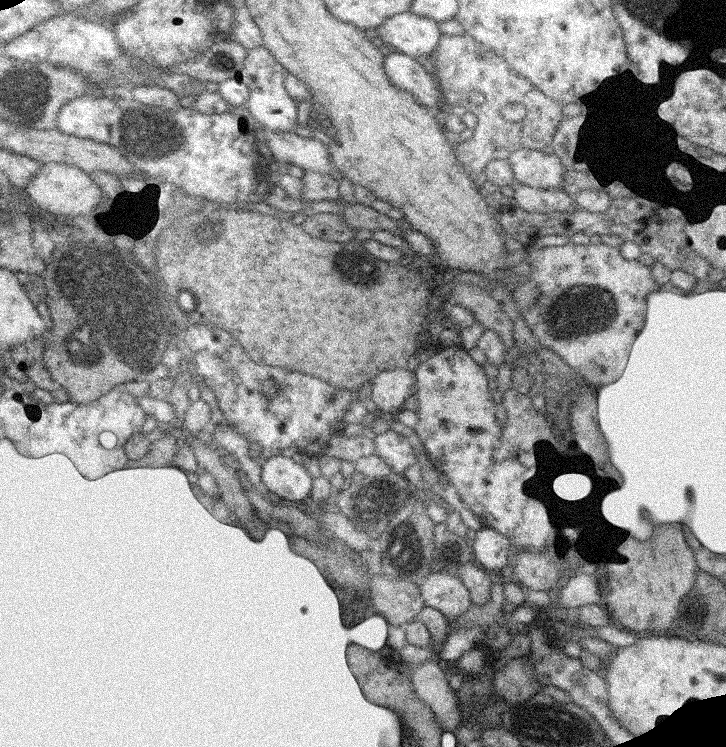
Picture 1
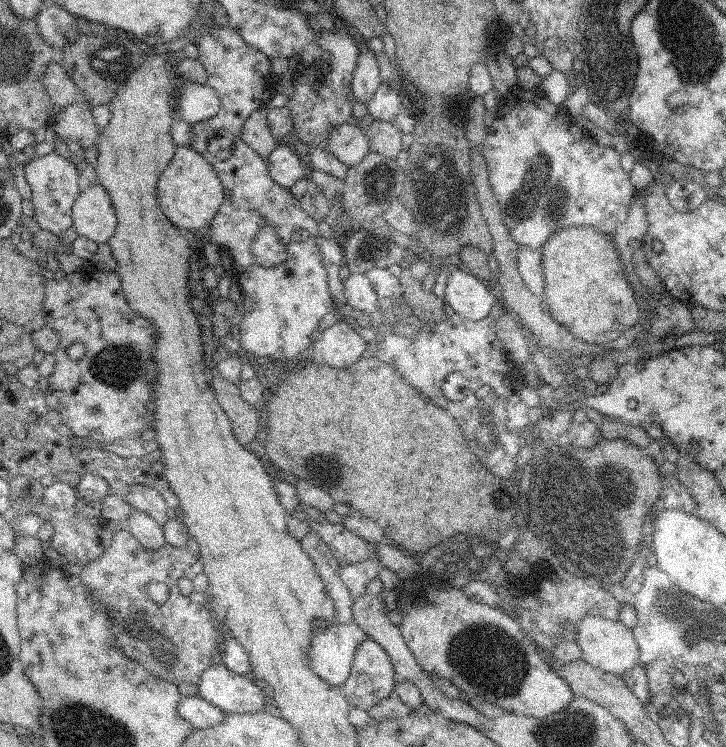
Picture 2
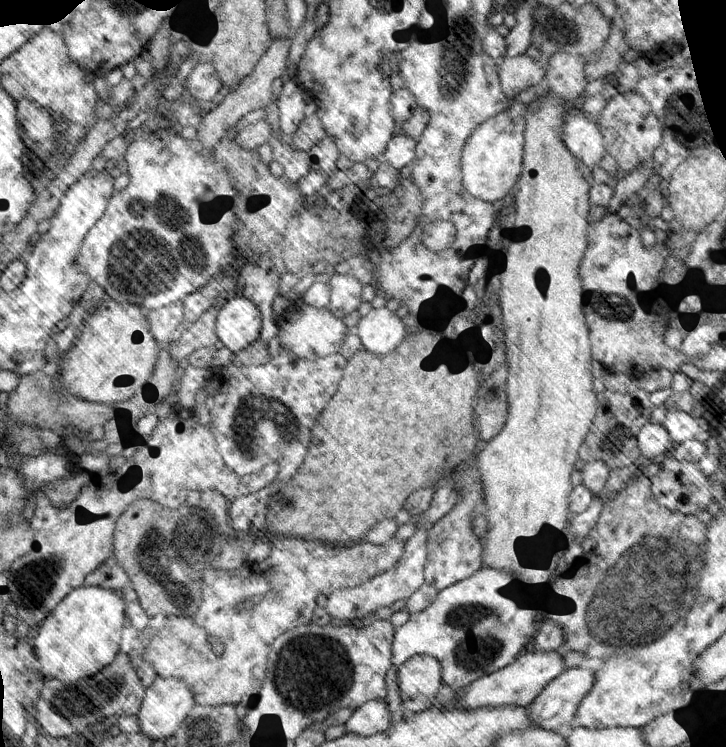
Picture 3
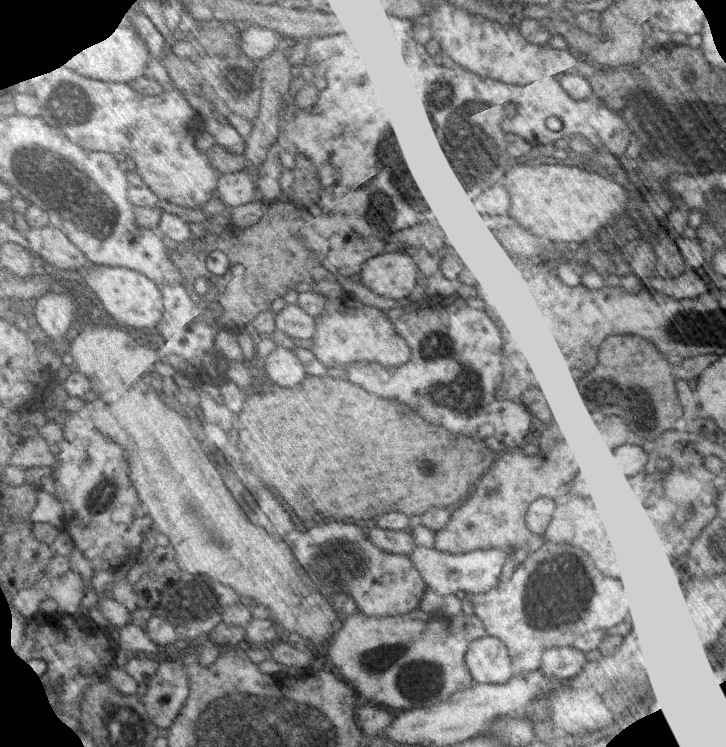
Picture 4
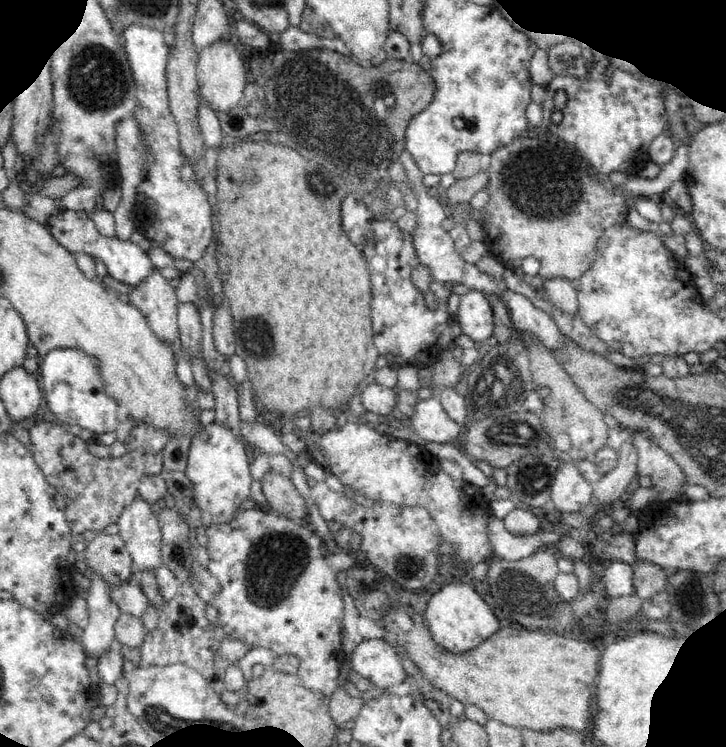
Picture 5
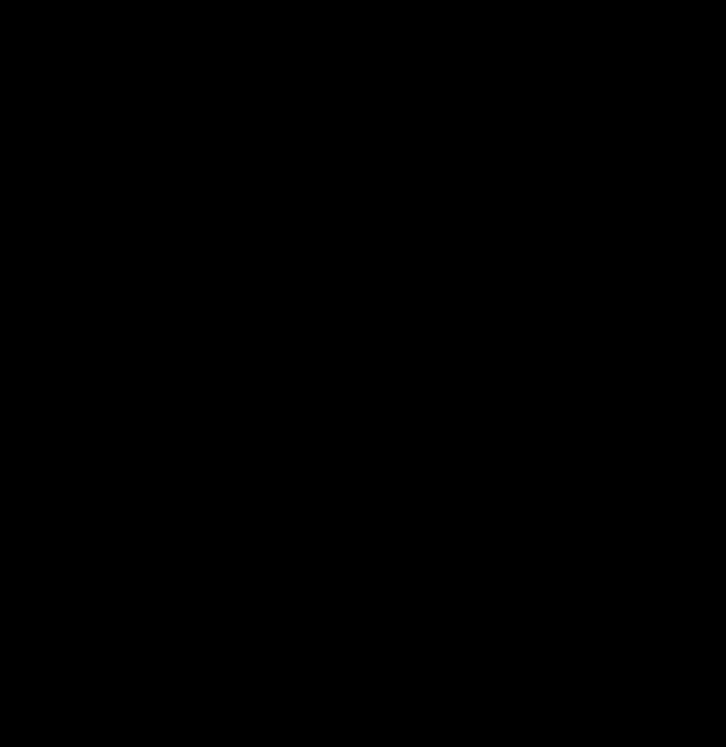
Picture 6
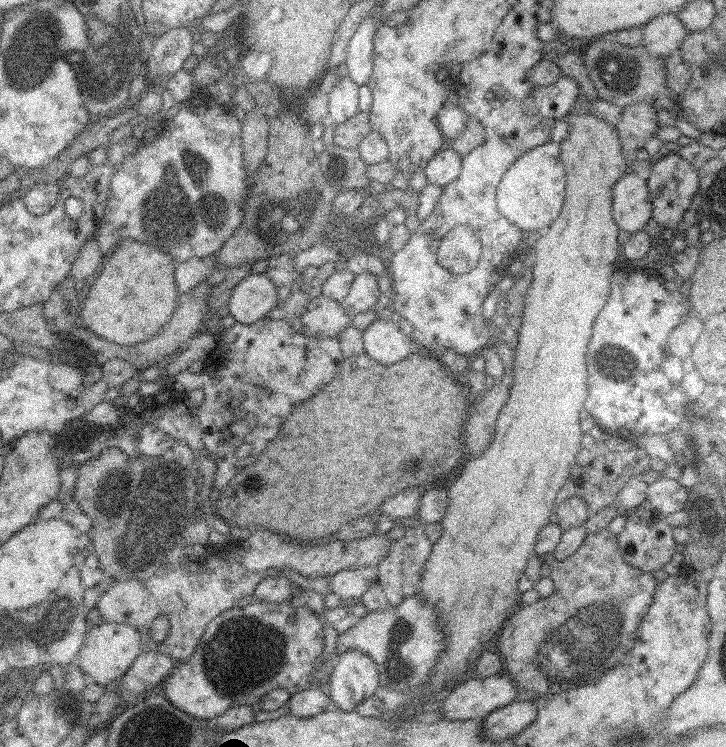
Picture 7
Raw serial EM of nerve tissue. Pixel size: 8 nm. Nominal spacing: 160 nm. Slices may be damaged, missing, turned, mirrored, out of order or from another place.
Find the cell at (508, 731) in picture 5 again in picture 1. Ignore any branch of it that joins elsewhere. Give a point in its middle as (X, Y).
(720, 561)

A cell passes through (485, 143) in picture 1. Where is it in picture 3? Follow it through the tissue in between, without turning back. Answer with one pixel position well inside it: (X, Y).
(642, 577)

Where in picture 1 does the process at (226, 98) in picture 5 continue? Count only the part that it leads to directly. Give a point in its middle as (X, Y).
(62, 189)

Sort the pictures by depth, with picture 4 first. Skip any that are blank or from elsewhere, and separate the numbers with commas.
4, 3, 7, 2, 1, 5

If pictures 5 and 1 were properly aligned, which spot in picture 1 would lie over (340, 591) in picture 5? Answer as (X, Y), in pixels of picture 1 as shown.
(581, 378)

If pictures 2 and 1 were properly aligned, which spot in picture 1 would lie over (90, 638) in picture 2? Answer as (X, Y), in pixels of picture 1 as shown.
(546, 42)

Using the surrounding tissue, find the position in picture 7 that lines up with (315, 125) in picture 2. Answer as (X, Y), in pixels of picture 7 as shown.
(410, 125)

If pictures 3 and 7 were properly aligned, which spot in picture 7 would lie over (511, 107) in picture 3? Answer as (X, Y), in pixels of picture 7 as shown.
(563, 144)

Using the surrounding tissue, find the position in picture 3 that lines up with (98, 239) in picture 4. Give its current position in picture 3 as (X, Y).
(475, 104)

